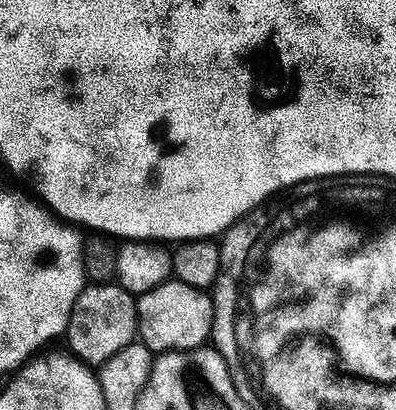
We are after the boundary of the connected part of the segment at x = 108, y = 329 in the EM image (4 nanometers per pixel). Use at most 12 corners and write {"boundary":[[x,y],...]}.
{"boundary":[[88,284],[67,349],[96,368],[137,337],[136,298]]}

